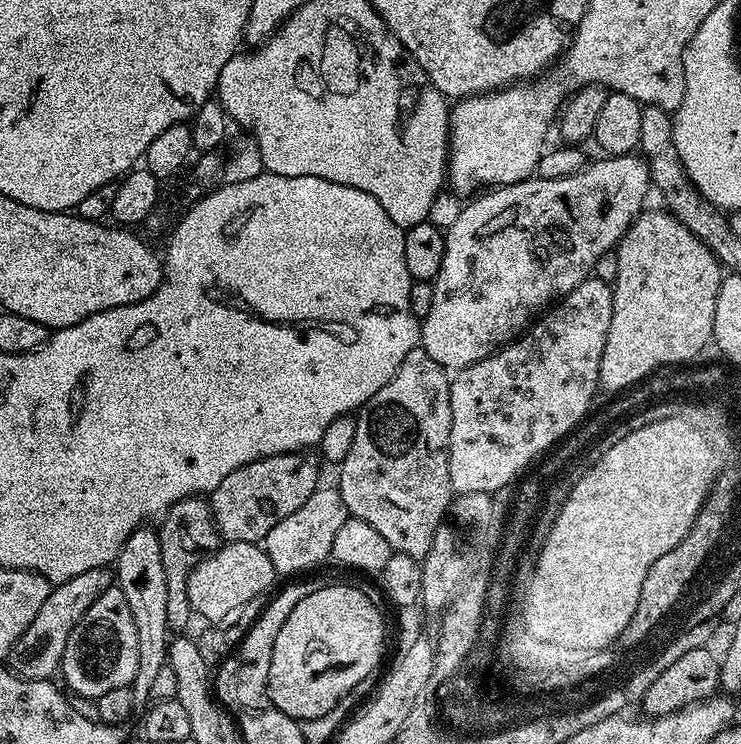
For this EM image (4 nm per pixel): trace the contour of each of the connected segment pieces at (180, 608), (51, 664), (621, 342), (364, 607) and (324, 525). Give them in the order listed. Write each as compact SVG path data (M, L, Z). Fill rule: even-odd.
M188 496L169 508L159 521L158 531L162 546L162 570L166 574L166 622L173 633L180 634L194 620L188 593L190 574L198 562L221 547L222 537L216 530L211 503L200 496Z
M91 568L76 575L75 578L55 585L50 598L42 602L34 622L26 626L22 638L18 638L18 642L10 650L6 661L7 667L11 668L17 676L27 680L52 680L59 673L60 659L66 650L66 642L74 626L78 626L86 610L90 610L90 606L94 606L94 602L98 602L100 595L107 588L113 587L113 584L114 576L108 568Z
M645 210L640 213L639 216L636 217L636 221L631 224L631 226L626 230L626 234L620 240L619 244L616 245L614 249L614 257L616 256L616 280L614 279L614 283L612 284L612 317L610 318L610 330L608 331L608 337L606 338L606 346L602 350L602 362L600 363L600 388L603 391L608 392L616 392L615 394L623 393L625 390L631 389L633 386L640 383L641 380L651 377L653 375L652 371L655 368L660 368L663 364L672 364L668 366L680 366L676 364L684 364L687 365L689 362L687 360L692 360L696 355L699 354L700 351L703 350L707 344L710 344L712 340L712 327L714 326L714 310L716 309L716 303L718 302L718 294L720 293L720 282L722 279L722 265L719 260L717 260L716 255L708 249L708 247L702 243L697 236L694 234L690 234L690 230L686 230L686 226L682 226L682 222L676 219L675 216L672 215L671 212L667 210L659 210L660 212L651 212L651 210Z
M328 584L325 588L313 587L290 610L290 618L282 622L282 630L278 630L278 638L274 642L274 658L270 658L270 678L268 693L290 718L303 722L310 718L322 718L326 710L334 710L340 704L343 696L348 696L358 682L368 680L377 671L376 652L378 650L378 622L376 611L363 600L359 587L351 588L348 584Z
M321 486L314 494L310 494L310 498L306 498L306 502L302 502L302 506L298 506L298 510L294 510L294 514L282 518L282 522L278 522L278 526L274 526L270 534L266 534L262 542L264 553L268 555L274 570L281 577L292 578L297 574L304 574L307 568L331 557L334 538L342 527L342 522L349 518L348 507L342 502L339 487Z

